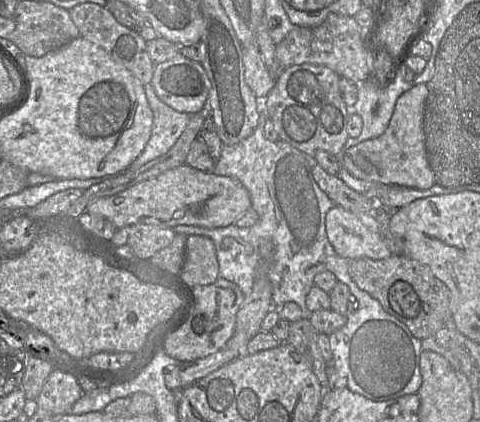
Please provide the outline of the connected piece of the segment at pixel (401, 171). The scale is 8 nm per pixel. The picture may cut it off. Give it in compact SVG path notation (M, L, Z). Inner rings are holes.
M417 84L401 94L386 131L372 139L360 142L344 150L338 161L353 177L386 185L403 185L426 190L435 185L434 174L429 166L423 129L426 84Z

